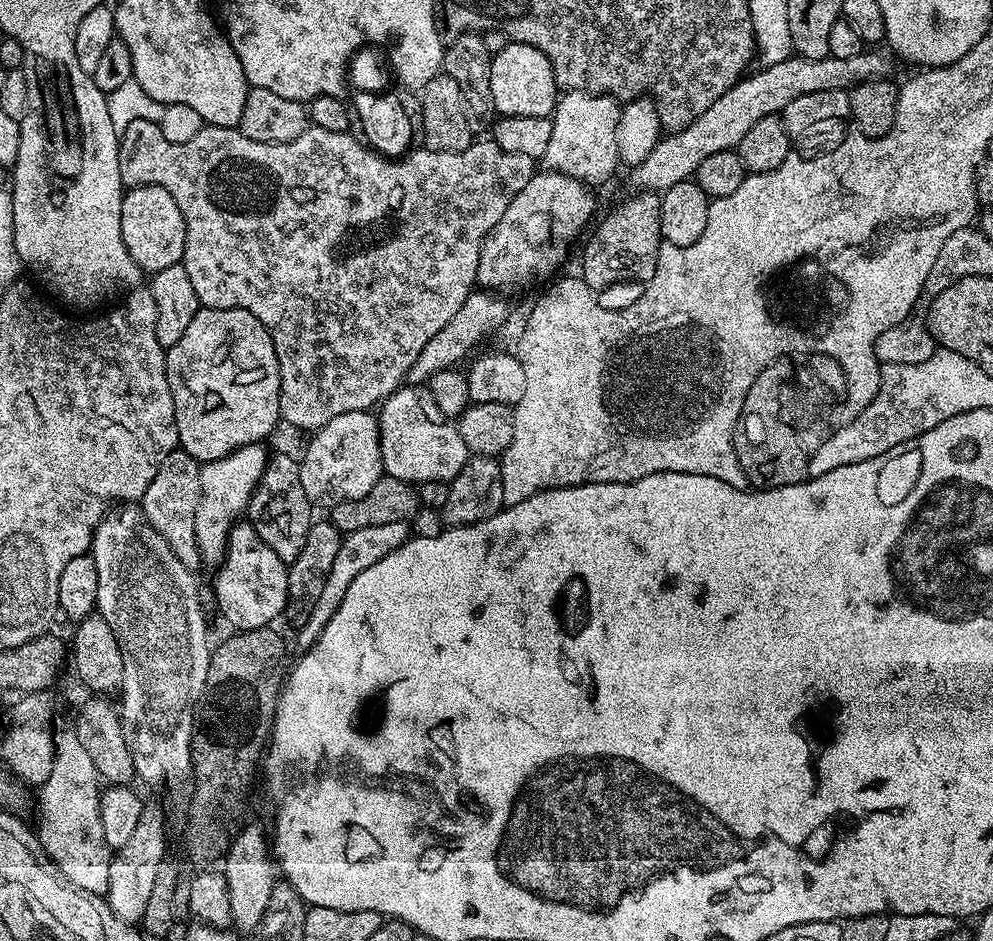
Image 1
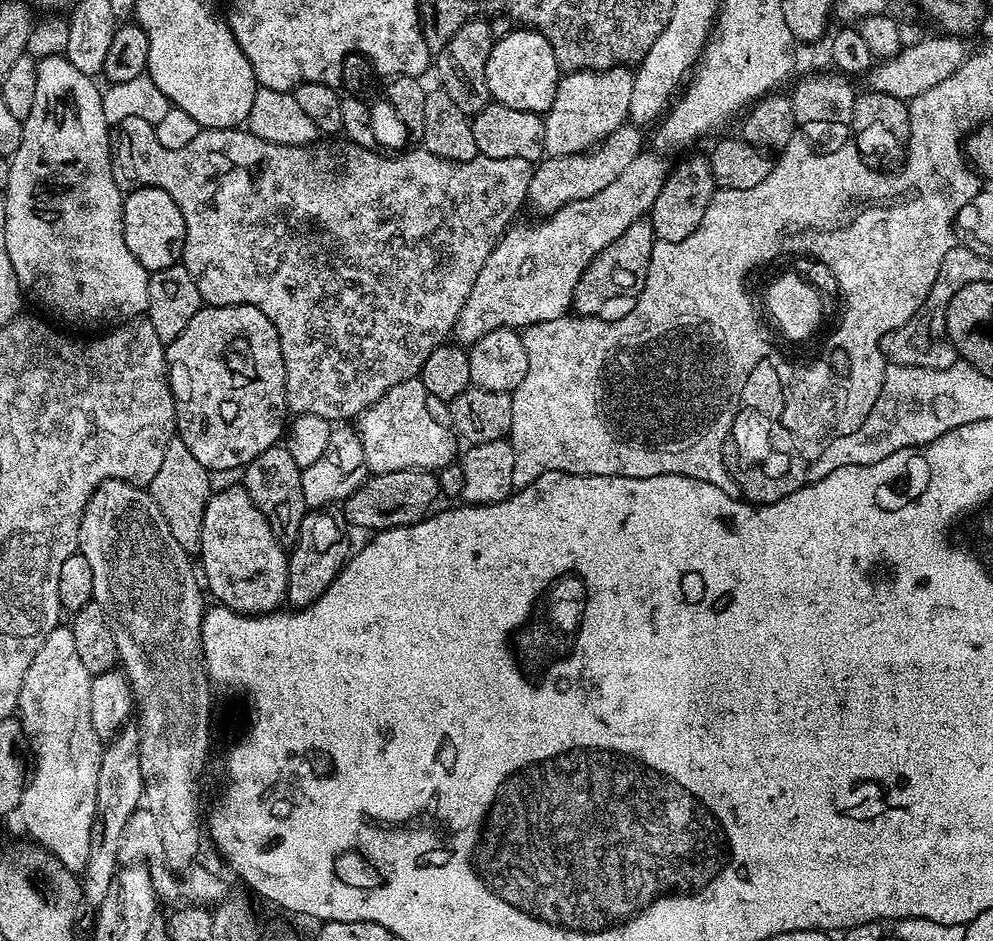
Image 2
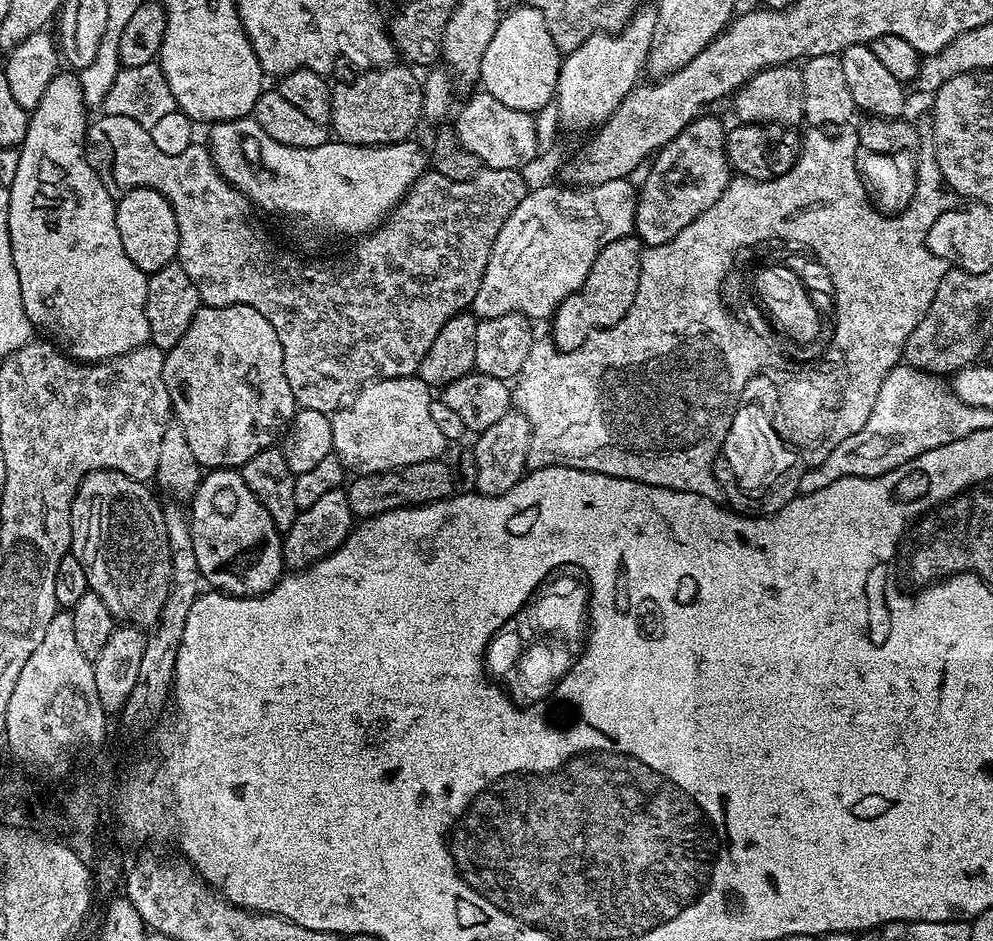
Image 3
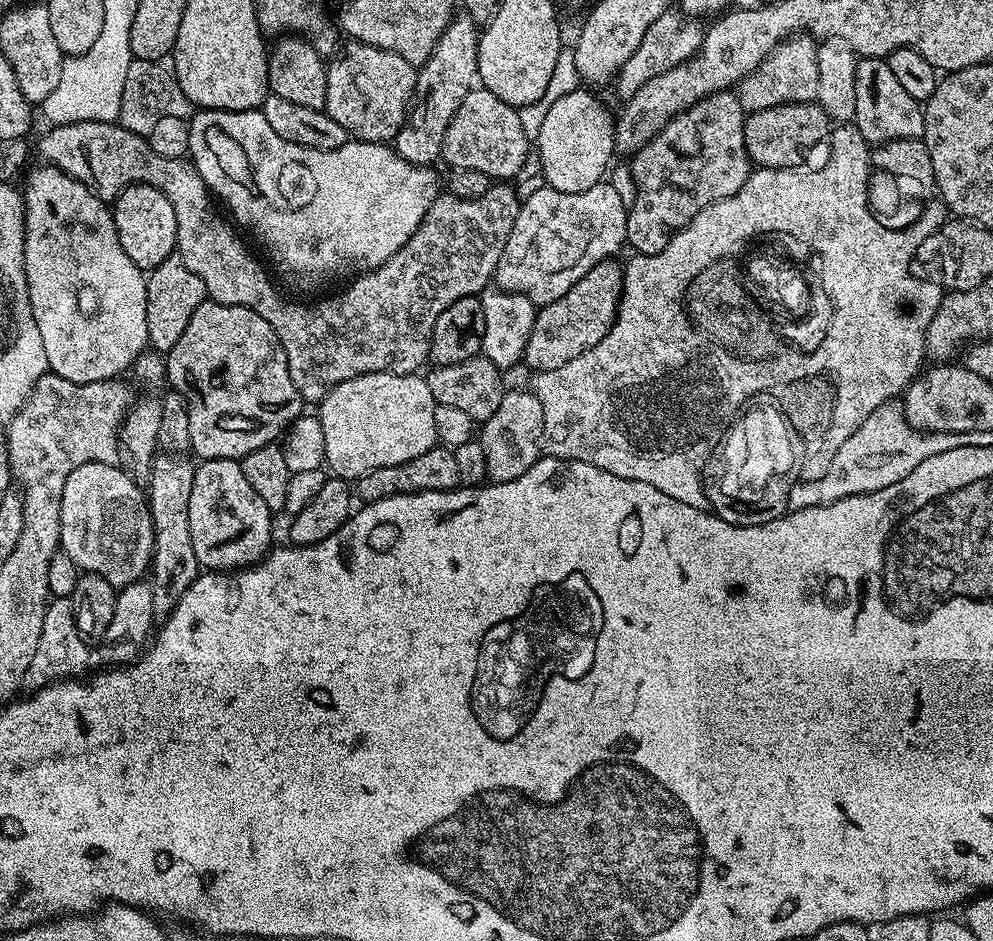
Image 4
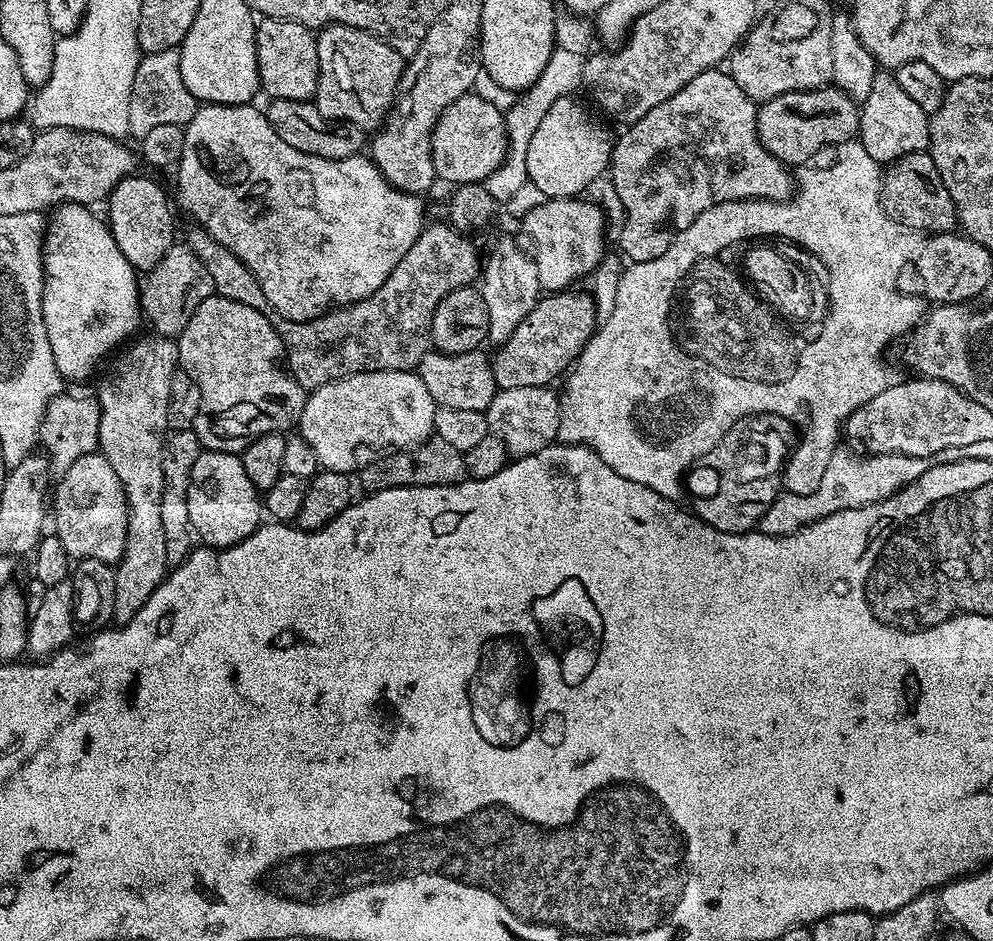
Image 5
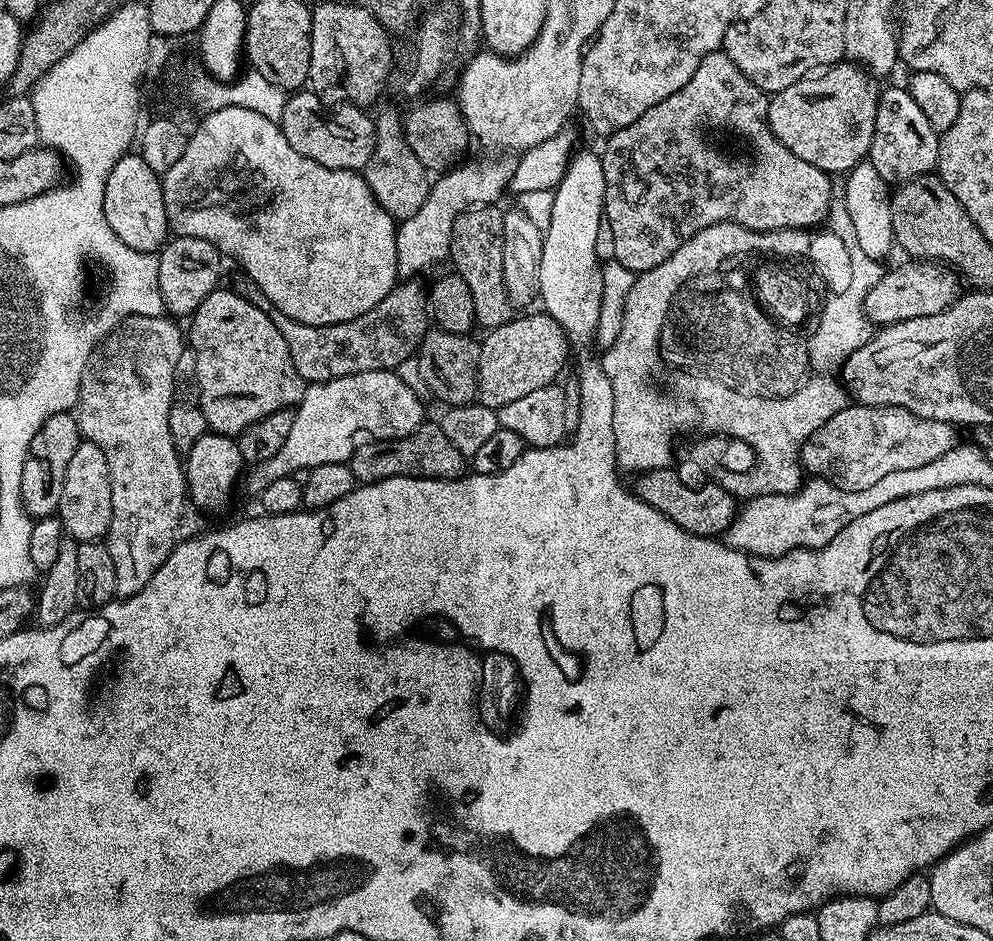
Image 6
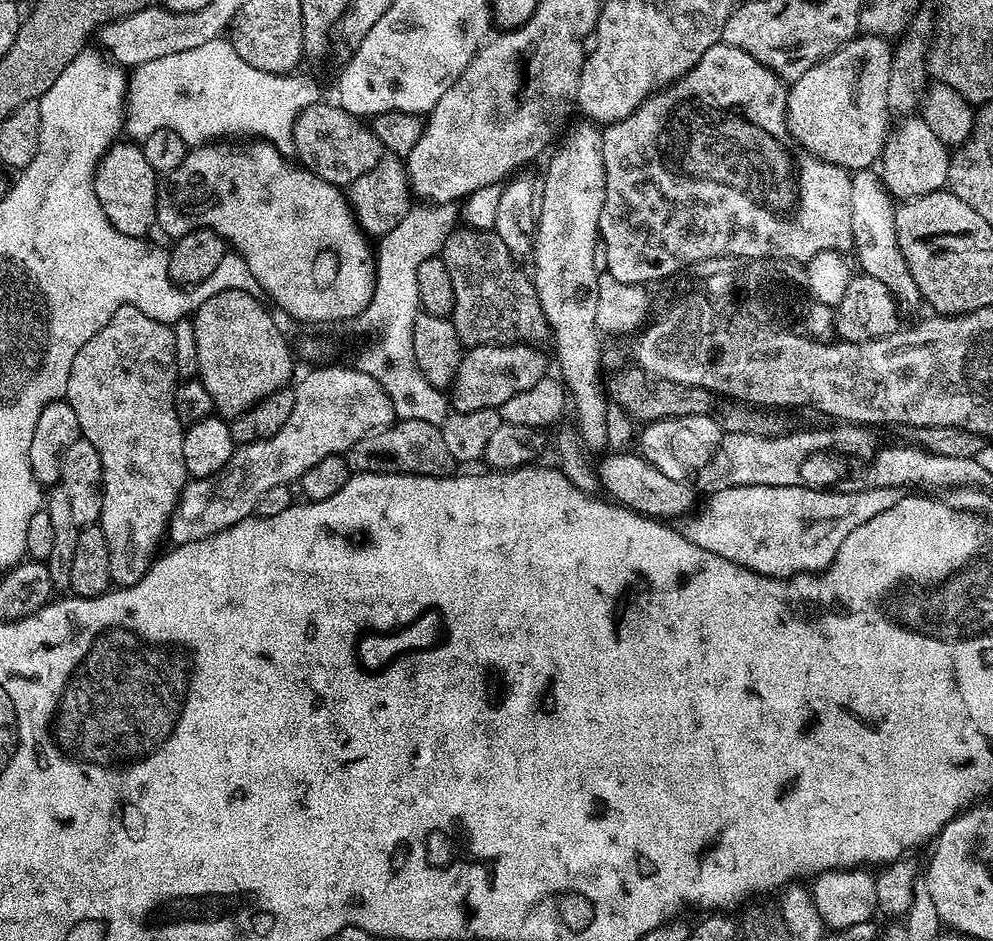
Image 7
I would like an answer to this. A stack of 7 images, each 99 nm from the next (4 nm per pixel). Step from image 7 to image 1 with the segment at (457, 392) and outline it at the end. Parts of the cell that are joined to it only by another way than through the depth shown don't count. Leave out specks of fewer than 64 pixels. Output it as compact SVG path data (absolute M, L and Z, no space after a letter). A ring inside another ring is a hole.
M637 191L624 200L600 225L584 248L582 278L593 290L620 284L623 280L646 282L654 278L658 266L660 239L660 196L655 192Z

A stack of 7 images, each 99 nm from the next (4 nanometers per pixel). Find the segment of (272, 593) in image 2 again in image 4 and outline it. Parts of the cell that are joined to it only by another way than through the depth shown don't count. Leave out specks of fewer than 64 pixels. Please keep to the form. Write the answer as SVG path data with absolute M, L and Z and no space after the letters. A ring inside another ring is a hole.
M206 460L196 464L190 493L190 538L201 569L217 572L239 570L255 564L273 547L274 514L246 482L240 460Z

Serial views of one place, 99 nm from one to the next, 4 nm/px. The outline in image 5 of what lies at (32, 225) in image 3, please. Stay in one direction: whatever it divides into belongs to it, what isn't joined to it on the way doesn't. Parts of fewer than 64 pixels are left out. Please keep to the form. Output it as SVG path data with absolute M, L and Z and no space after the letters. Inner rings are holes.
M87 204L59 205L51 213L52 220L50 216L50 223L44 233L42 312L46 322L46 338L50 338L50 350L60 371L60 379L64 382L86 379L125 341L135 337L136 327L142 324L141 285L138 283L137 269L130 262L126 262L126 254L118 250L118 242L114 242L112 229L101 217L99 220L92 211Z

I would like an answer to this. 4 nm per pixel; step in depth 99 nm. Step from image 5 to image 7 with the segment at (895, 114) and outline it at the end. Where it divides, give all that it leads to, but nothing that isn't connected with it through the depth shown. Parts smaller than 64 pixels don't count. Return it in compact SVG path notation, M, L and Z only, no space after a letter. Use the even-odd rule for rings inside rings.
M904 118L900 122L885 139L884 153L878 161L878 175L884 181L884 189L900 202L941 191L948 182L949 149L938 138L934 138L924 120Z

